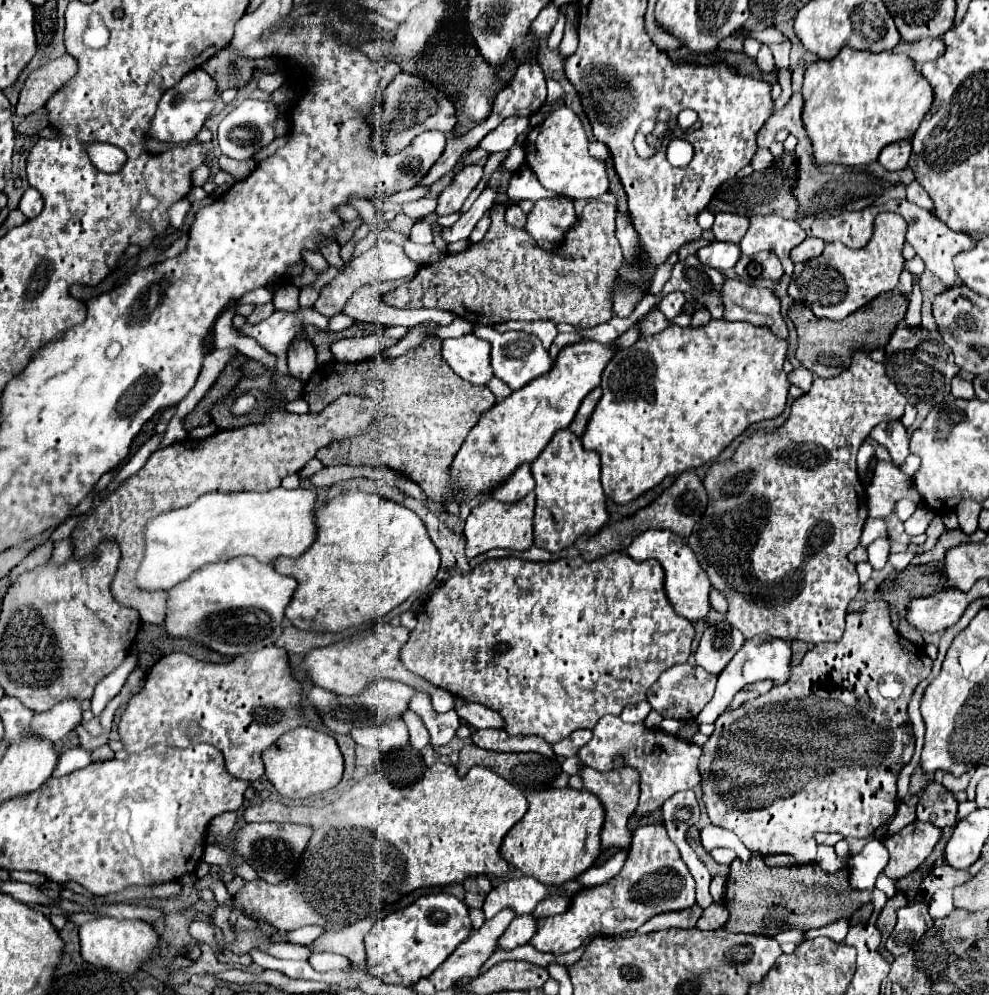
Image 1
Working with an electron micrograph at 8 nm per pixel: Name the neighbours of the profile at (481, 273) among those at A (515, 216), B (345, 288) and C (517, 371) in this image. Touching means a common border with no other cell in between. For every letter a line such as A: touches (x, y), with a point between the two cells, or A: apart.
A: touches (509, 224)
B: touches (411, 277)
C: touches (483, 324)

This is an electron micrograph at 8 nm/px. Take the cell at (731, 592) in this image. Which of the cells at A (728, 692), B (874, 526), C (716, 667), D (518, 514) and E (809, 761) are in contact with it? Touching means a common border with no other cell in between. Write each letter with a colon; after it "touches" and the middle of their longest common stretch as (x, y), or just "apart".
A: touches (770, 636)
B: touches (861, 530)
C: touches (736, 628)
D: apart
E: touches (839, 638)

